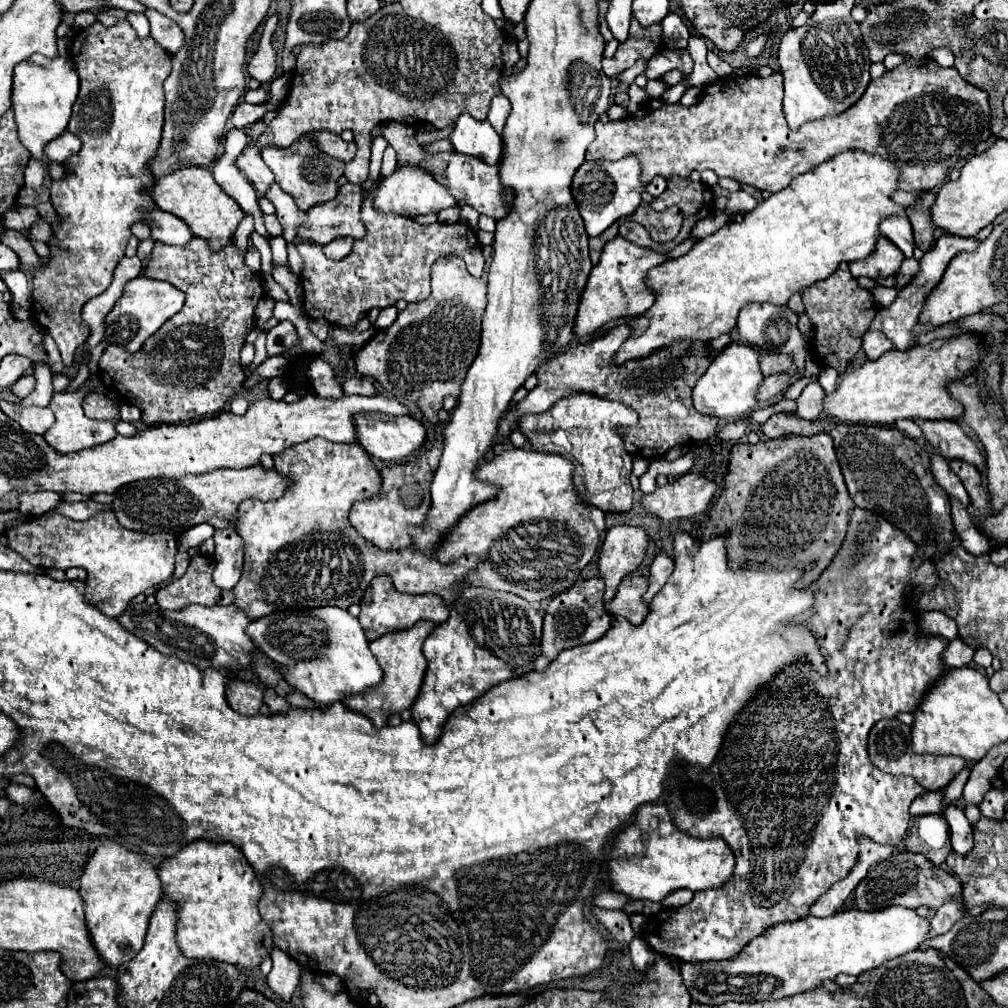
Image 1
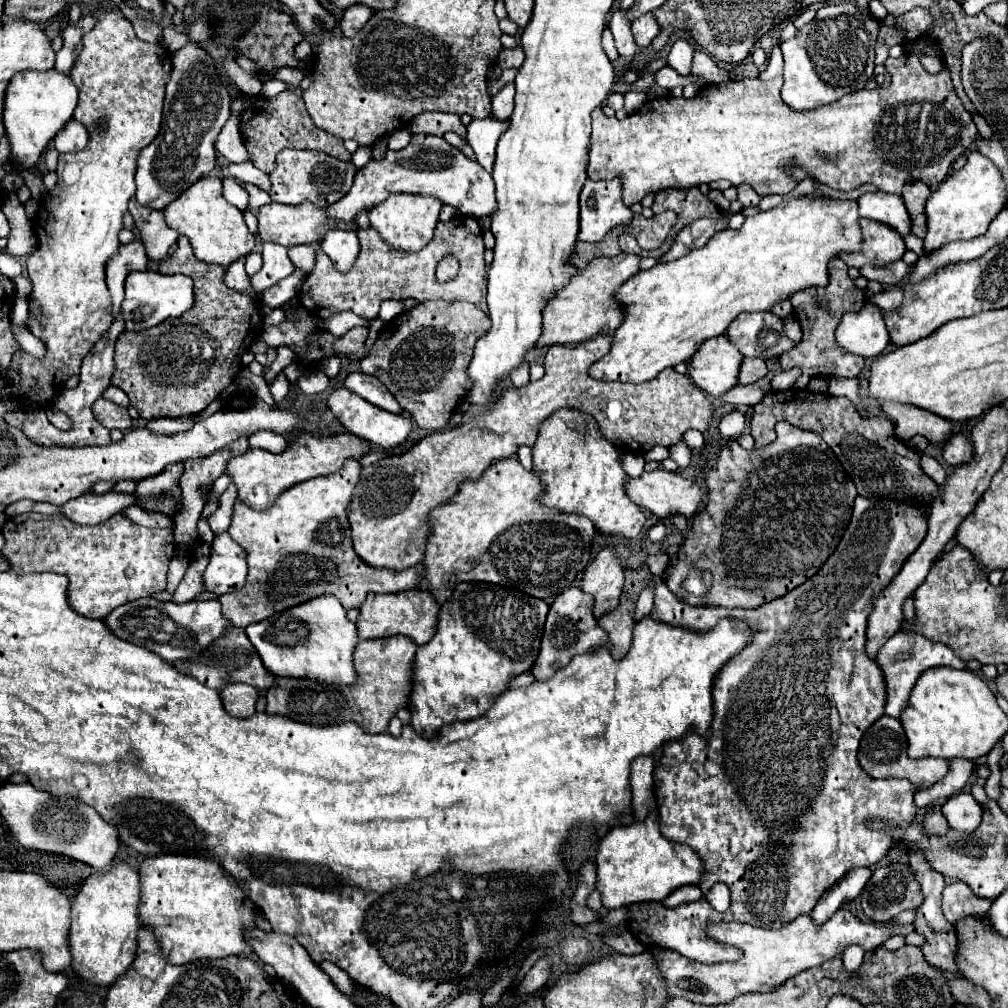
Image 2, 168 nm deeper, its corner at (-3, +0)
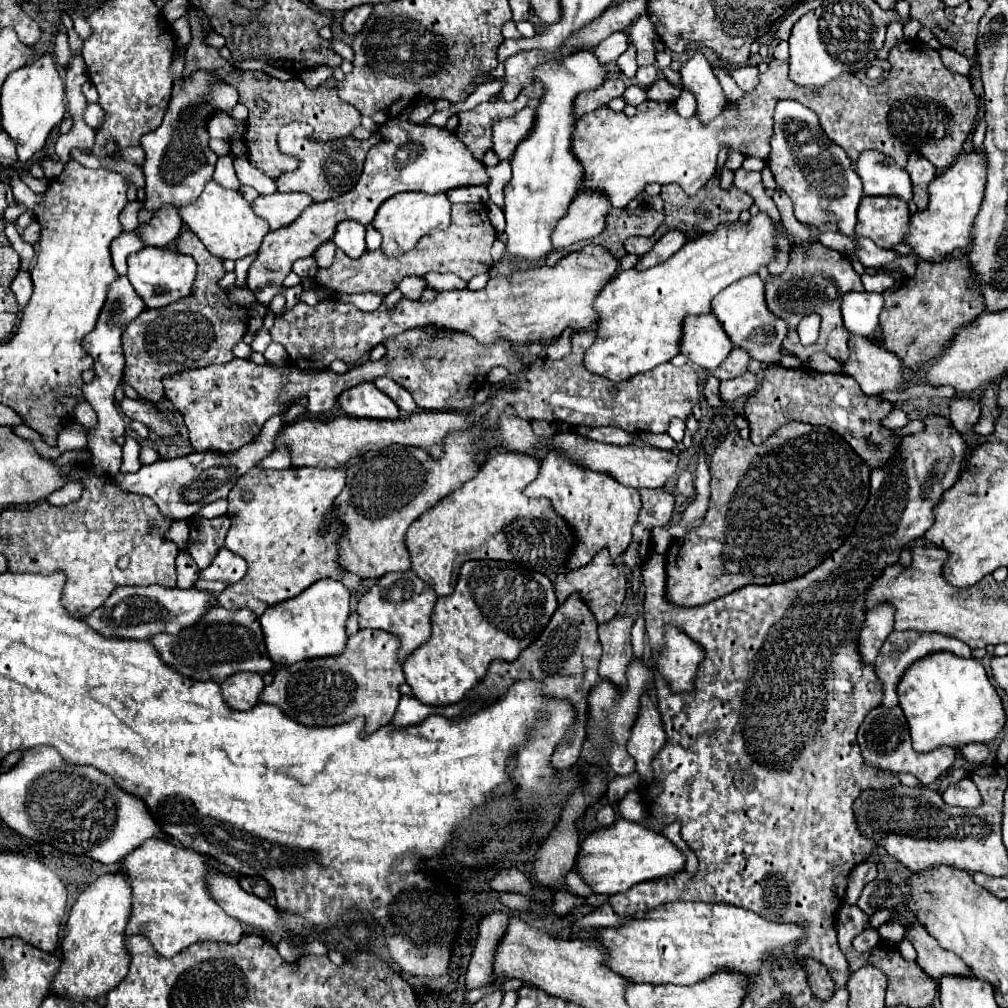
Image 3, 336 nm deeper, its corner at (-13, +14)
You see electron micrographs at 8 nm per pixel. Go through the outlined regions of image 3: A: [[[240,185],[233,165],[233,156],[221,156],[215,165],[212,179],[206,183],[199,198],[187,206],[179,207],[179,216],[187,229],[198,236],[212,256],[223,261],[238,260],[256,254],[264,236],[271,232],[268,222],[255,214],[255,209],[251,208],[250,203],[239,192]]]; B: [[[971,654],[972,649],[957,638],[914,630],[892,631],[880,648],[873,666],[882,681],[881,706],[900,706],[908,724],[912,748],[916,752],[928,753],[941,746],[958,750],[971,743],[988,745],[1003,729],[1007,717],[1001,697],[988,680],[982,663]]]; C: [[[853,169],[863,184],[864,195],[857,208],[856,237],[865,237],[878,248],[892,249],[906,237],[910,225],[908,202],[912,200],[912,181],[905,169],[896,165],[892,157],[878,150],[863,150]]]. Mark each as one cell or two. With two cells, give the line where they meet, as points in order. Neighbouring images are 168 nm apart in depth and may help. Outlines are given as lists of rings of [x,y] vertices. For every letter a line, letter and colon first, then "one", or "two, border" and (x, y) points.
A: two, border (212, 179), (224, 187), (238, 190)
B: two, border (970, 657), (965, 658), (947, 650), (920, 657), (907, 668), (897, 682), (899, 704)
C: two, border (865, 195), (898, 196), (906, 203)

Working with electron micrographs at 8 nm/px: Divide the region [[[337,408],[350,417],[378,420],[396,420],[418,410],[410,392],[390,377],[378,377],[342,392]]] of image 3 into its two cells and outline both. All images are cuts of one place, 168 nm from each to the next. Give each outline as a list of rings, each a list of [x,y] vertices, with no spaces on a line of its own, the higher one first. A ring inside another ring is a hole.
[[[390,377],[375,378],[373,384],[375,384],[381,392],[386,394],[386,396],[389,396],[391,401],[394,401],[402,417],[411,415],[418,410],[416,401],[414,401],[410,392],[406,391],[406,389],[397,384],[397,382],[394,382]]]
[[[363,382],[342,392],[337,399],[340,412],[354,418],[396,420],[402,418],[398,406],[373,382]]]

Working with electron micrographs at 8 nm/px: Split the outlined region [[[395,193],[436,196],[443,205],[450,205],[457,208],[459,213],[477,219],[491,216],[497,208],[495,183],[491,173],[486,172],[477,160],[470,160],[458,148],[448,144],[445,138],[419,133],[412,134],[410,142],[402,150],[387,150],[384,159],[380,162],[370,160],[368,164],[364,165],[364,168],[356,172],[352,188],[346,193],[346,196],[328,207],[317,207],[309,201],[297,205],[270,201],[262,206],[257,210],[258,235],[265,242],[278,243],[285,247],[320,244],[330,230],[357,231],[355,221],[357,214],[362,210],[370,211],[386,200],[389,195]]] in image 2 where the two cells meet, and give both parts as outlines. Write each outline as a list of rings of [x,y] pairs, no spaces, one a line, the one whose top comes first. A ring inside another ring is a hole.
[[[424,133],[412,134],[411,140],[402,150],[387,150],[384,159],[380,162],[370,160],[364,168],[356,172],[352,188],[344,198],[327,207],[328,214],[336,219],[345,222],[355,220],[357,214],[362,210],[371,210],[395,193],[407,193],[412,195],[436,196],[443,205],[450,205],[457,208],[459,213],[472,218],[483,218],[491,216],[497,208],[495,197],[495,183],[491,173],[486,172],[477,160],[470,160],[462,151],[451,146],[446,139],[438,136],[431,136]]]
[[[270,201],[257,210],[258,235],[268,243],[278,243],[291,247],[299,245],[320,244],[330,230],[357,231],[356,221],[345,222],[330,216],[327,206],[317,207],[309,201],[303,204],[288,205]]]

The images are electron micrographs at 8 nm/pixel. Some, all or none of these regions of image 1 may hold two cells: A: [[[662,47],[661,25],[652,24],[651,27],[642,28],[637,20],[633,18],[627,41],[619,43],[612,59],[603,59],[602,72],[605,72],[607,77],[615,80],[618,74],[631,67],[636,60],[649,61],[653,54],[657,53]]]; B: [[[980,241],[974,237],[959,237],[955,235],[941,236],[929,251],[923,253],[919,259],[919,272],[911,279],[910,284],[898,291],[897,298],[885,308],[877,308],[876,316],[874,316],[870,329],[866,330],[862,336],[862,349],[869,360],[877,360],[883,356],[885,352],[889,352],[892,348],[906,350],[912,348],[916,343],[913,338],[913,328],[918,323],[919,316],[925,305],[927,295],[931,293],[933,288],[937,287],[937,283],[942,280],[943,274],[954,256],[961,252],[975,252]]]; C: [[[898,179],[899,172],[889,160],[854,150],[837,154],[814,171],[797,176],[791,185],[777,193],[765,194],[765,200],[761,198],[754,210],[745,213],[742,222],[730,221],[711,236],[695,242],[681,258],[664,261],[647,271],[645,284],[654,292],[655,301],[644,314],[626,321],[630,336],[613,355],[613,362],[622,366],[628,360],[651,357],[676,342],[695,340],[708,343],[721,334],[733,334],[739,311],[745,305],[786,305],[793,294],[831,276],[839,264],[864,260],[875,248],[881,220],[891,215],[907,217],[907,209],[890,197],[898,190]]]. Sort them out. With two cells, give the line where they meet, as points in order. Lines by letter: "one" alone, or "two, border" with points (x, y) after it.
A: one
B: two, border (869, 329), (879, 330), (894, 346)
C: one

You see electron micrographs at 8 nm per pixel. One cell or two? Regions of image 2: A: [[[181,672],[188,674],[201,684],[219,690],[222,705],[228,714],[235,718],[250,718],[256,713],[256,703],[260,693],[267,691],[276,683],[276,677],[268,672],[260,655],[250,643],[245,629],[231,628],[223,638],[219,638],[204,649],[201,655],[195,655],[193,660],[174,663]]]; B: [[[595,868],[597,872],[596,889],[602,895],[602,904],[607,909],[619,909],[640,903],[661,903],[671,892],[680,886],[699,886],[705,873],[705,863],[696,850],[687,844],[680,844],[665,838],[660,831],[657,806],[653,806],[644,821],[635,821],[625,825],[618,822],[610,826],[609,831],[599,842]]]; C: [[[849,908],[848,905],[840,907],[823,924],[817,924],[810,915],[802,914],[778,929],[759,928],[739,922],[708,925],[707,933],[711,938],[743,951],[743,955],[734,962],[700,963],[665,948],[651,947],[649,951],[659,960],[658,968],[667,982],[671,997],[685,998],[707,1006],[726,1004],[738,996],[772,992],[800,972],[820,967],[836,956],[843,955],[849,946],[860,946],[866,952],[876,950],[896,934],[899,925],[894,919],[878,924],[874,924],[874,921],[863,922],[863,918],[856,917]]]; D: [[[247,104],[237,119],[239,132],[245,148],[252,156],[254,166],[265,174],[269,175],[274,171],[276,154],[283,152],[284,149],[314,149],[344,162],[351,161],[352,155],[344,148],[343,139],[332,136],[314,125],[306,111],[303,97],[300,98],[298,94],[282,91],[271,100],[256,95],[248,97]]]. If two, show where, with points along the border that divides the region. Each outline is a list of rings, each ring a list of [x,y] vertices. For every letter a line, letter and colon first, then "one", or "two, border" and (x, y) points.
A: two, border (219, 690), (228, 683), (240, 681), (252, 685), (261, 692)
B: one
C: one
D: one

